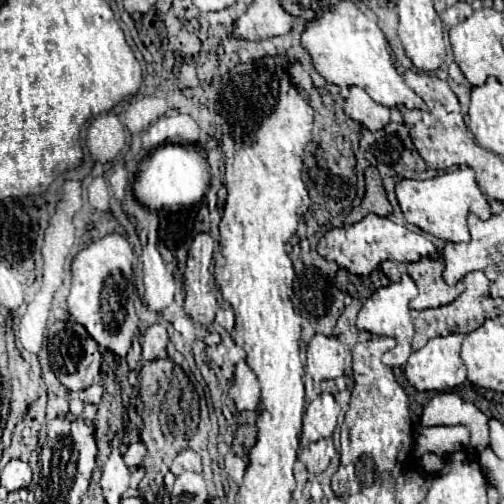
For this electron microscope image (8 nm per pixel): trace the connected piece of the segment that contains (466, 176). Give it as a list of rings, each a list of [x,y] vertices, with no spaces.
[[[467,166],[431,180],[401,180],[395,188],[395,194],[409,224],[419,226],[423,232],[433,234],[445,242],[467,242],[465,218],[469,214],[475,214],[481,220],[491,218],[491,206],[475,182],[475,172]]]

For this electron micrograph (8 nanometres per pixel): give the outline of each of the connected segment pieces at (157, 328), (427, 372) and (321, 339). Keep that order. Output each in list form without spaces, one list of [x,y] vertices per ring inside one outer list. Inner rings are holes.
[[[153,324],[147,328],[141,340],[143,346],[143,360],[155,360],[165,356],[165,346],[167,346],[167,328],[165,324]]]
[[[449,334],[441,338],[429,340],[421,350],[415,350],[405,364],[405,376],[417,390],[435,390],[435,392],[449,392],[455,386],[465,382],[465,364],[459,356],[463,334]]]
[[[315,334],[307,346],[307,372],[315,382],[339,378],[345,370],[345,346],[333,338]]]

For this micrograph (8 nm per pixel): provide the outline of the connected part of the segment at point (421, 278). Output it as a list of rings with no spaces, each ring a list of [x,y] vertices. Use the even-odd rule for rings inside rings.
[[[419,260],[417,264],[403,264],[403,262],[385,262],[381,264],[385,276],[391,282],[397,282],[401,274],[409,274],[417,288],[419,296],[409,304],[413,310],[427,310],[451,304],[463,290],[463,282],[455,286],[447,286],[443,280],[443,264],[439,260]]]

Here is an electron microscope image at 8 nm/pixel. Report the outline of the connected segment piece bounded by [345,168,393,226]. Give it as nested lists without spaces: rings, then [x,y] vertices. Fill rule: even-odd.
[[[367,168],[365,170],[365,184],[367,184],[367,192],[365,192],[365,198],[361,202],[359,208],[355,208],[347,218],[345,218],[345,224],[351,226],[359,220],[363,220],[367,214],[377,214],[377,216],[389,216],[393,212],[389,200],[387,200],[387,194],[385,194],[385,188],[383,188],[383,180],[377,172],[377,168]]]

